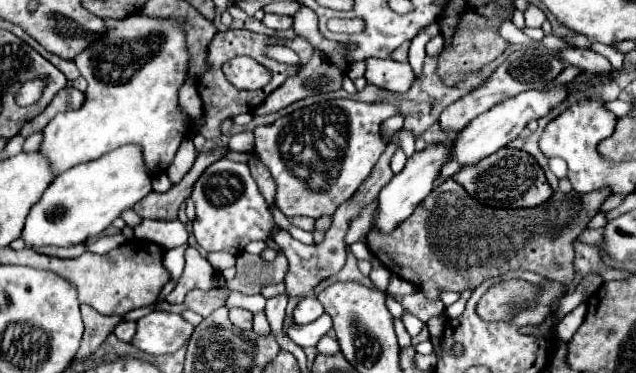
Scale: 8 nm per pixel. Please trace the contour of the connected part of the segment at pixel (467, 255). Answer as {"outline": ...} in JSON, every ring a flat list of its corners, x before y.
{"outline":[[448,179,432,189,432,193,424,199,424,205,418,205,416,213,412,213,412,217,404,221,396,233,392,233,392,237,368,237,368,247,394,275,414,283,432,301,438,301,442,291,474,291,482,281,518,269,538,273,554,283,560,283,568,291,574,283,574,241,608,197,608,189,592,193,554,193,538,207,510,211,480,205,454,179]]}

